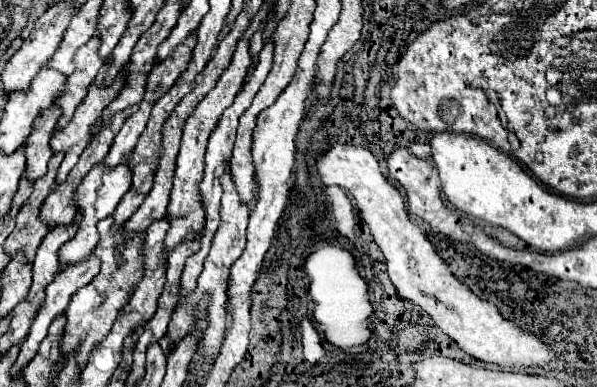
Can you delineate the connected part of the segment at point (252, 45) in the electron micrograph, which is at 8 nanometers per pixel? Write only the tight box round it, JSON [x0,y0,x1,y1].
[249,28,265,68]

